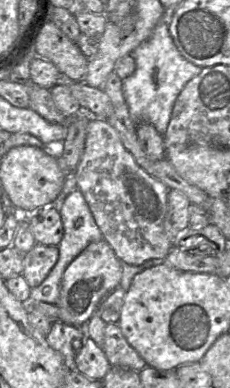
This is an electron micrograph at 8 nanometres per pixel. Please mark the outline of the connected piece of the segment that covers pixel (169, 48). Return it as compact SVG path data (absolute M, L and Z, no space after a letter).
M168 17L160 21L151 36L137 46L131 53L135 59L134 73L123 80L123 92L129 113L135 125L148 123L164 135L173 105L189 80L197 76L202 67L188 61L178 50L170 35Z

